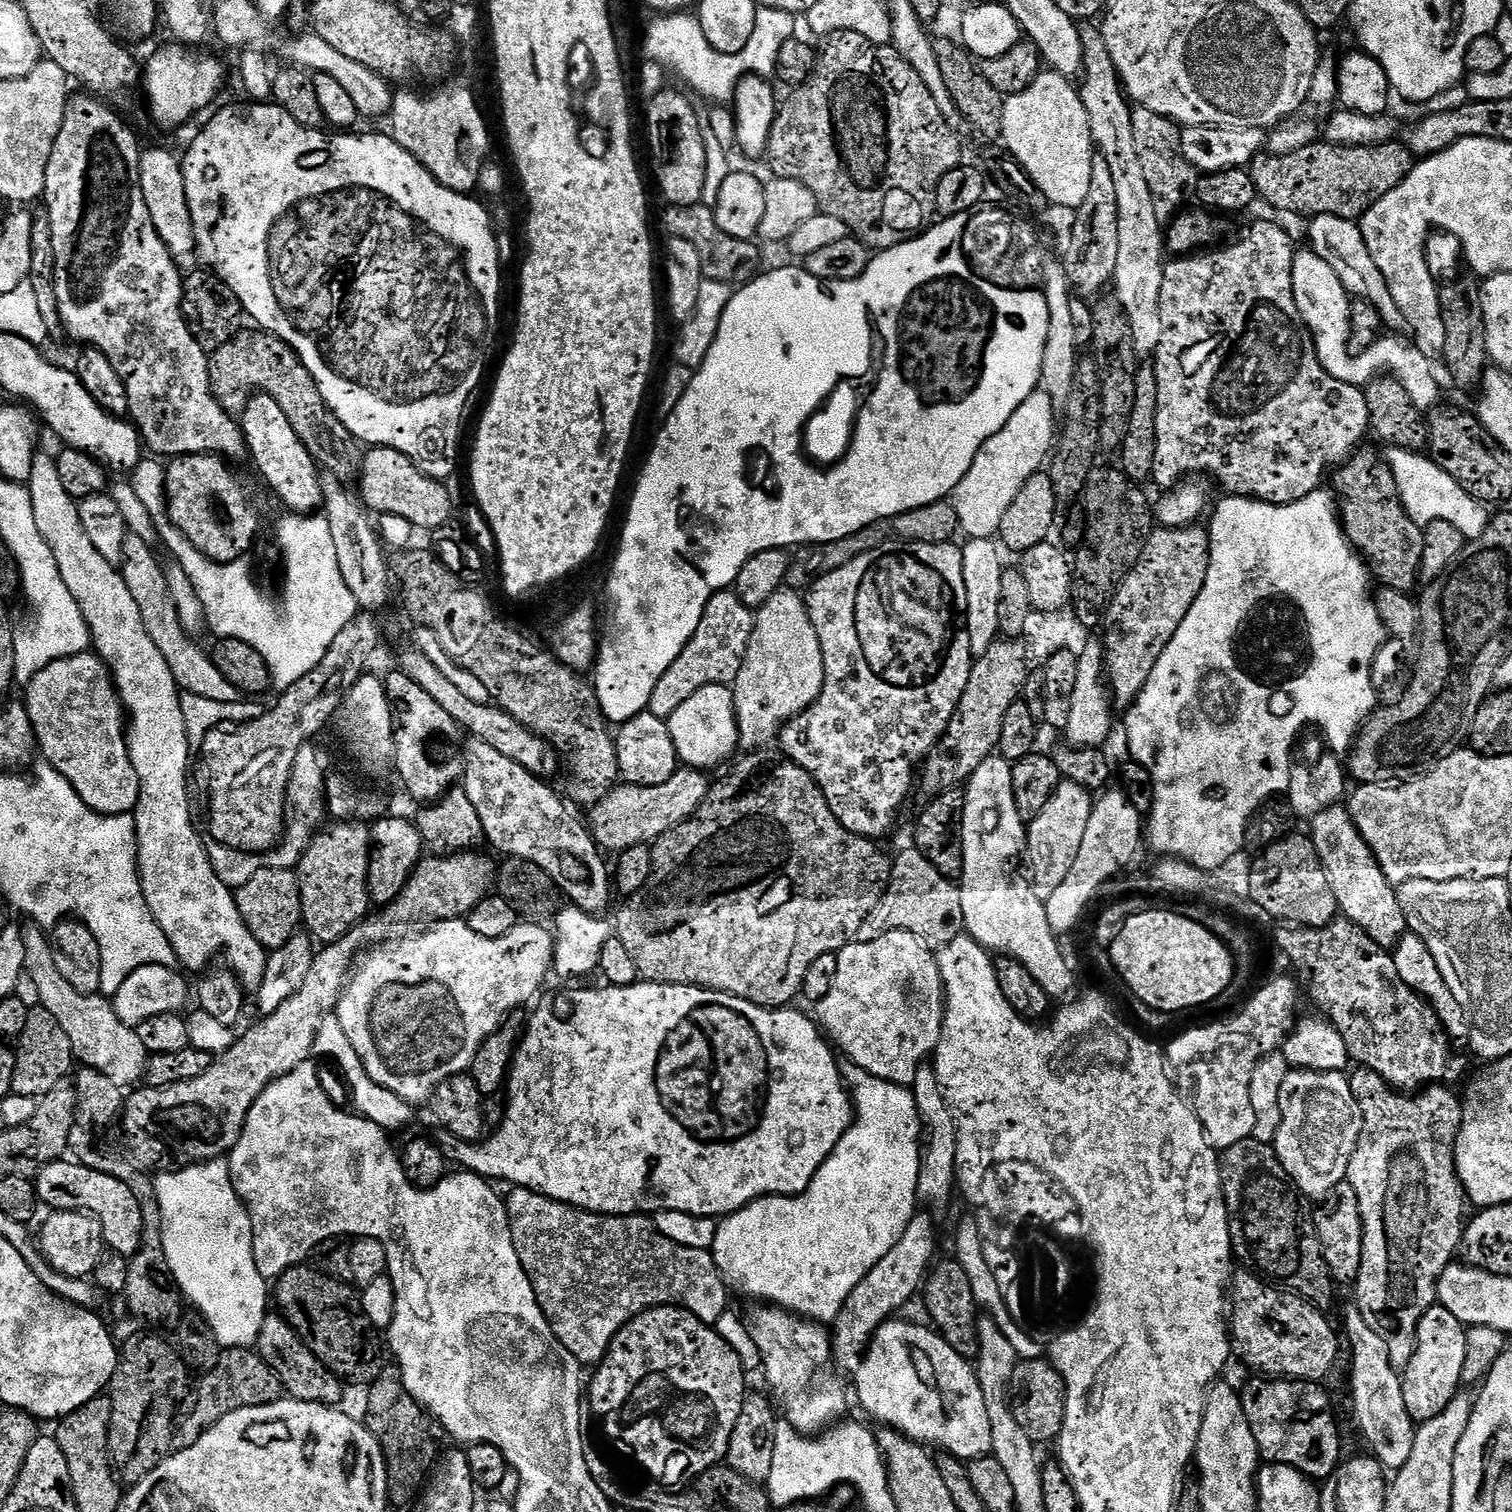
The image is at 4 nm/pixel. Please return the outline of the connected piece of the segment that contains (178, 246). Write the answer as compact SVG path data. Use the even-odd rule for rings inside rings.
M160 148L145 149L140 155L140 185L151 221L166 247L178 262L195 257L196 236L186 202L183 163L178 156Z

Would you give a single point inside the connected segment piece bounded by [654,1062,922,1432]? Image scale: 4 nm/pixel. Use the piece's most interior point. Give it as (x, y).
(806, 1253)

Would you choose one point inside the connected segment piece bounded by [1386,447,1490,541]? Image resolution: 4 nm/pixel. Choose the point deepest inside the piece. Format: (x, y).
(1429, 494)

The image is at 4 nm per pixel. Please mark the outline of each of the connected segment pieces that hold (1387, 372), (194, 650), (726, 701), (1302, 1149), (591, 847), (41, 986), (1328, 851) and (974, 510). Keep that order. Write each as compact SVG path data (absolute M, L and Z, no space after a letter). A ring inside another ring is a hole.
M1311 250L1297 251L1292 267L1294 282L1294 302L1298 306L1298 314L1306 322L1308 335L1316 343L1318 362L1335 380L1347 384L1365 386L1376 377L1391 376L1406 388L1412 397L1414 406L1421 410L1435 409L1440 400L1440 384L1432 373L1433 361L1420 353L1413 343L1395 340L1385 335L1379 338L1360 357L1352 357L1347 349L1348 335L1351 328L1351 306L1348 291L1342 286L1338 274L1330 270L1330 262L1322 262L1318 254Z
M129 535L125 542L122 571L126 586L130 586L130 594L134 594L134 602L138 602L138 610L142 610L142 622L158 650L162 650L162 658L166 658L166 666L170 666L170 674L174 674L176 686L181 693L198 694L198 698L210 698L210 702L238 702L242 693L226 678L222 678L222 670L214 666L211 655L199 648L197 641L188 635L188 631L180 625L178 610L168 589L168 574L165 565L155 556L153 545L147 544L140 537Z
M711 684L682 702L667 719L677 759L689 768L709 770L722 763L739 747L733 692L729 685Z
M1303 1070L1289 1071L1280 1091L1280 1109L1282 1110L1282 1122L1274 1141L1276 1156L1282 1162L1286 1174L1296 1183L1301 1197L1308 1198L1317 1192L1320 1198L1327 1198L1338 1185L1348 1178L1348 1167L1356 1153L1356 1147L1360 1141L1360 1132L1348 1132L1343 1136L1340 1132L1332 1132L1328 1124L1328 1116L1344 1116L1348 1111L1352 1114L1359 1113L1360 1107L1354 1098L1352 1081L1344 1072L1305 1072ZM1317 1084L1320 1089L1315 1092L1312 1087ZM1324 1087L1332 1088L1332 1100L1328 1097L1328 1092Z
M471 739L464 748L464 775L462 785L482 821L485 841L513 859L533 862L551 876L561 893L584 912L601 915L612 895L612 874L602 858L602 850L591 831L570 812L571 807L547 785L541 777L535 777L518 762L501 754L481 740Z
M28 926L24 933L24 966L26 976L32 979L36 992L40 995L39 1007L50 1010L54 1018L66 1030L66 1038L72 1043L73 1057L81 1065L98 1070L110 1078L118 1087L127 1089L128 1084L136 1086L145 1079L145 1071L150 1059L149 1052L142 1044L142 1039L135 1027L124 1025L113 1008L113 1001L103 995L84 996L62 974L58 974L53 945L45 929L39 926Z
M1337 806L1324 810L1310 820L1310 826L1313 846L1317 848L1321 865L1328 872L1330 887L1334 890L1343 919L1366 930L1366 934L1370 934L1378 946L1395 949L1401 936L1408 932L1406 914L1402 914L1396 888L1388 881L1386 874L1382 874L1378 858L1374 858L1347 807Z
M1037 390L1014 410L1010 422L994 434L978 450L970 470L962 478L954 493L959 531L971 539L995 537L1002 524L1006 510L1017 498L1019 491L1026 486L1027 480L1045 467L1054 448L1054 428L1058 422L1057 409L1043 390Z

